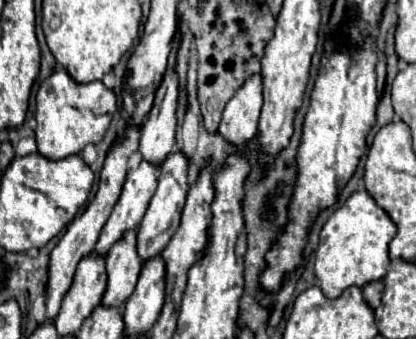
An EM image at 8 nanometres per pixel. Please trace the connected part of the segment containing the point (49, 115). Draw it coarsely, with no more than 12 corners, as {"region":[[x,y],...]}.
{"region":[[66,69],[36,95],[36,141],[48,159],[100,143],[116,111],[102,81]]}

